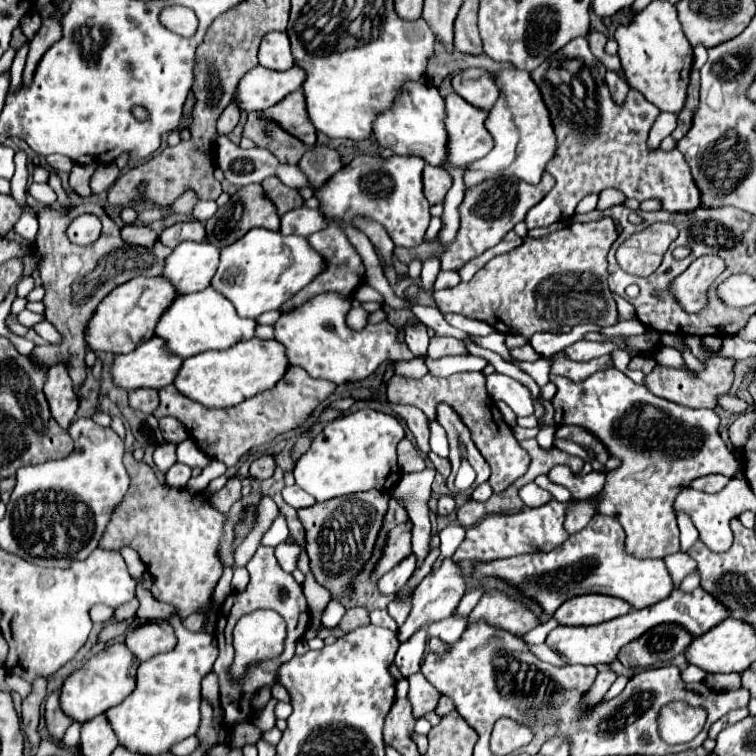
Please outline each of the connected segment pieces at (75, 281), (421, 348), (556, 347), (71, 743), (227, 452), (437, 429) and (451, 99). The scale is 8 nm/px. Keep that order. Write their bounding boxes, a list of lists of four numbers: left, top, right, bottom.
[[37,203,171,397],[405,322,429,355],[531,325,599,357],[63,721,81,749],[153,365,337,467],[431,421,449,457],[445,93,493,167]]

